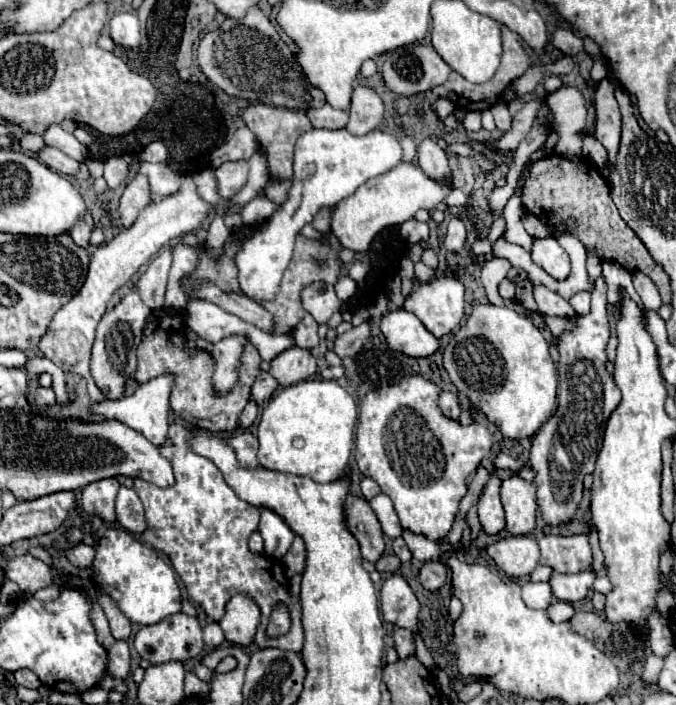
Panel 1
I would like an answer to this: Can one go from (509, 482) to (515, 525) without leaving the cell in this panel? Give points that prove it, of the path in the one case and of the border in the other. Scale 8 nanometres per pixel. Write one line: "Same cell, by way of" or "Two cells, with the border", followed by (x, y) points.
Same cell, by way of (522, 514)

